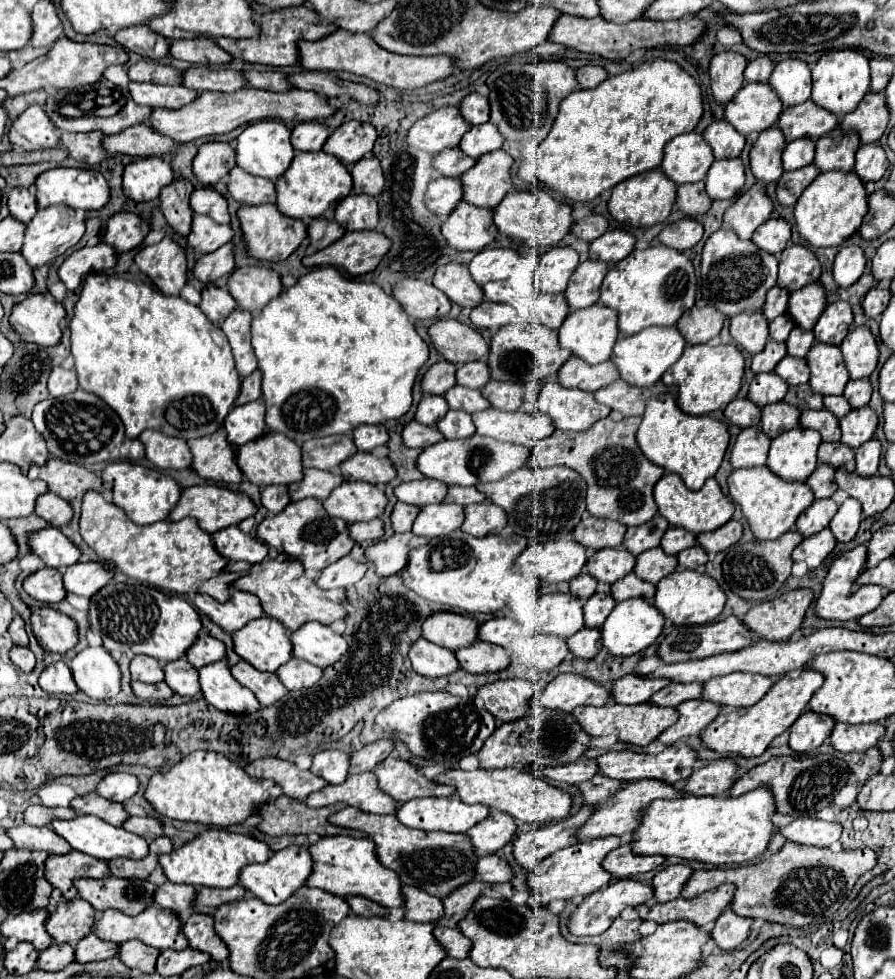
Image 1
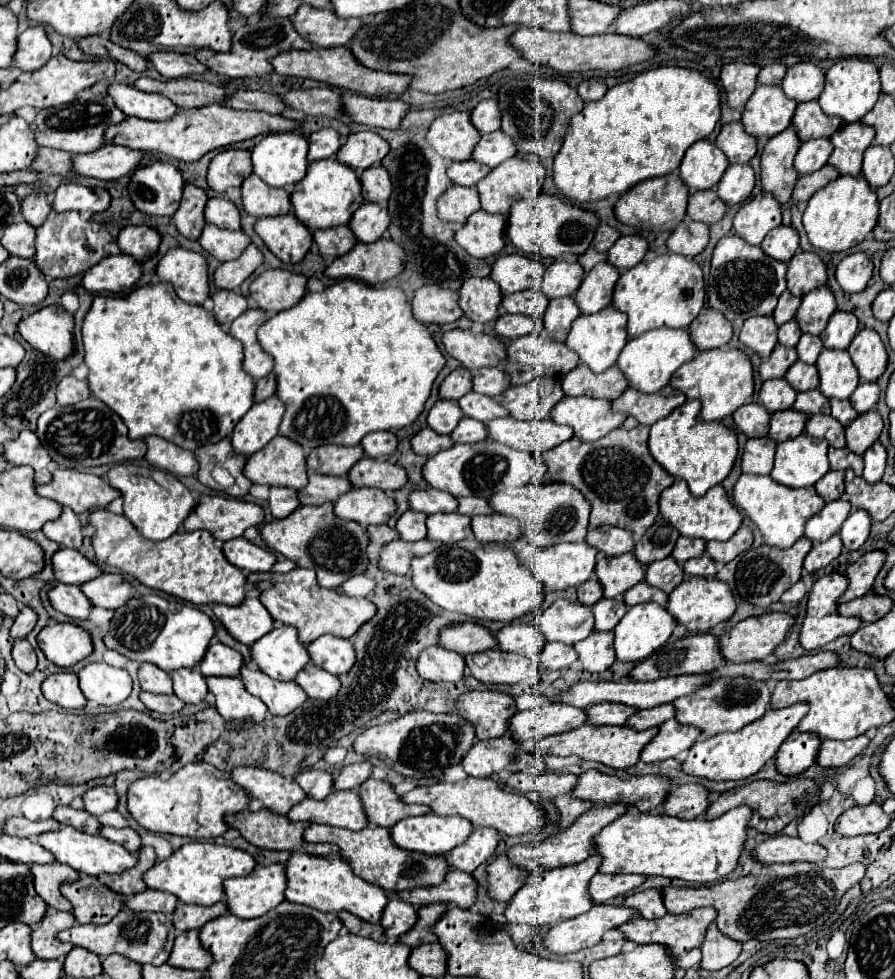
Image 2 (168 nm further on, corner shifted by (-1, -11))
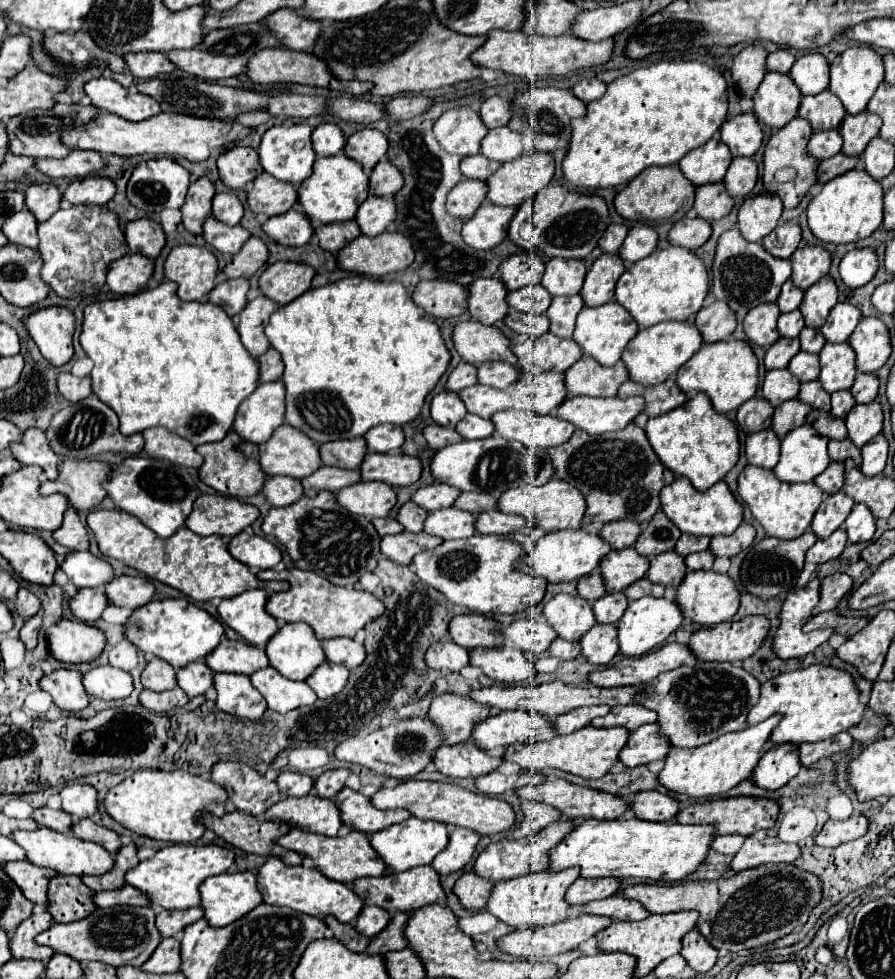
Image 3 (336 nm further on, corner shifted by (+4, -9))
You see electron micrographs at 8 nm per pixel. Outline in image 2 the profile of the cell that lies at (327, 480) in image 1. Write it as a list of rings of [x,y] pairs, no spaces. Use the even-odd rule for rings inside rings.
[[[310,474],[308,484],[298,490],[300,504],[324,504],[336,502],[340,494],[352,488],[346,476],[326,476],[326,474]]]

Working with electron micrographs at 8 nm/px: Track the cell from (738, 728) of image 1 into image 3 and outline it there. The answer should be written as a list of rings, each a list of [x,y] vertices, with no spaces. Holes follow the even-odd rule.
[[[771,716],[767,720],[763,720],[761,724],[755,726],[747,726],[745,730],[739,732],[731,732],[729,736],[719,736],[717,740],[703,744],[701,748],[671,748],[667,758],[665,758],[665,768],[659,772],[659,782],[673,792],[685,792],[689,796],[719,796],[725,794],[729,788],[737,786],[739,782],[751,778],[753,768],[757,766],[757,762],[763,756],[763,748],[767,746],[767,740],[773,732],[773,728],[781,722],[781,716]]]

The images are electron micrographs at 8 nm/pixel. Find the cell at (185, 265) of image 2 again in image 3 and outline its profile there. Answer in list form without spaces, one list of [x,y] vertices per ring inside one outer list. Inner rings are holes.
[[[175,246],[165,260],[165,280],[177,282],[181,300],[205,300],[215,286],[217,258],[199,246]]]

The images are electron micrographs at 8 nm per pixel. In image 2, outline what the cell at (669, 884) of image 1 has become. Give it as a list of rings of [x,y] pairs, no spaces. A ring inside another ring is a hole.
[[[646,890],[646,892],[630,894],[630,896],[626,896],[622,906],[638,910],[638,914],[642,914],[642,918],[662,918],[666,914],[666,908],[662,906],[660,890]]]

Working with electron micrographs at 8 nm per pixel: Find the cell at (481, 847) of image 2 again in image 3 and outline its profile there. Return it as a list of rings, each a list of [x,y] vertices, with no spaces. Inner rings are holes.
[[[455,828],[449,834],[449,844],[447,844],[445,852],[435,856],[433,868],[437,868],[437,872],[443,876],[465,868],[471,862],[479,840],[481,840],[479,832],[473,832],[467,828]]]

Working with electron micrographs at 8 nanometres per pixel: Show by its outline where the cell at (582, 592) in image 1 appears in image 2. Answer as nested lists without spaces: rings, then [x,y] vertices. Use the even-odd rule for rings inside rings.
[[[592,576],[590,580],[586,580],[586,582],[578,588],[578,602],[586,604],[586,606],[596,604],[600,598],[602,598],[602,586],[600,586],[600,582],[596,580],[596,576]]]

